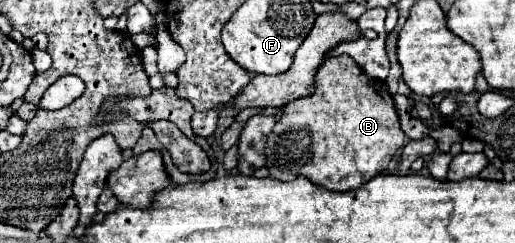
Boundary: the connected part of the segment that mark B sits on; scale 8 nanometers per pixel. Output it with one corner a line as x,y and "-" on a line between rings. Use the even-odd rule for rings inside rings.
334,56
334,58
328,58
322,68
318,70
318,76
316,76
316,92
314,96
310,98
302,98
302,100
294,100
290,102
286,108
286,112
282,114
282,118
276,122
276,126
272,128
272,132
268,134
266,138
266,148
264,148
264,156
266,156
266,168
270,170
270,178
276,178
276,180
294,180
298,174
306,176
312,184
316,186
322,186
326,190
332,190
332,192
348,192
348,190
354,190
358,188
360,184
366,184
368,180
372,180
374,176
382,174
388,170
388,164
390,160
394,158
396,150
400,150
404,146
404,132
400,130
400,120
398,114
396,114
396,108
394,108
394,100
390,96
390,92
386,90
386,84
380,82
380,80
374,80
370,76
366,76
366,72
362,72
362,68
350,58
350,56

